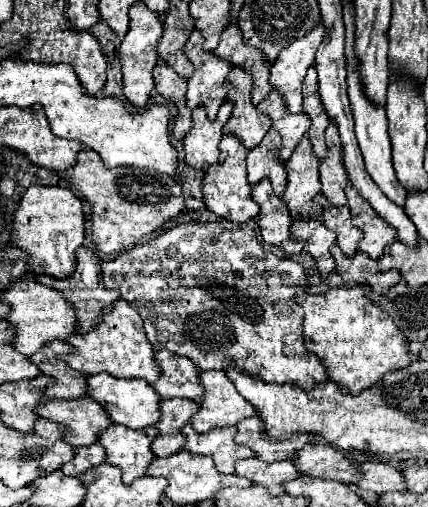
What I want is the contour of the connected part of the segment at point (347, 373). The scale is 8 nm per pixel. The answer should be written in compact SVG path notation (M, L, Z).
M359 286L333 288L327 294L301 292L295 298L305 310L303 340L307 350L321 358L327 378L337 386L347 388L353 396L371 384L377 384L385 372L405 368L411 362L405 336L379 306L363 296Z

